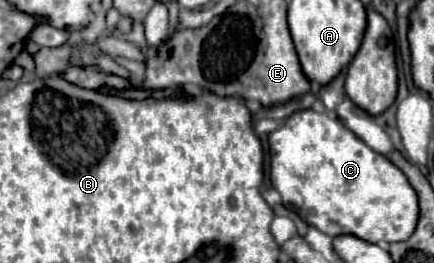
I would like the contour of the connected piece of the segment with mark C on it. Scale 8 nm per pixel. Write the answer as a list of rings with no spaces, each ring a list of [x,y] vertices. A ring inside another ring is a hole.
[[[304,109],[292,113],[276,131],[268,135],[270,143],[270,181],[280,193],[286,209],[300,215],[300,219],[318,231],[336,237],[342,233],[358,235],[370,243],[406,241],[418,221],[418,197],[406,175],[392,165],[384,155],[370,149],[332,113],[318,113]]]

